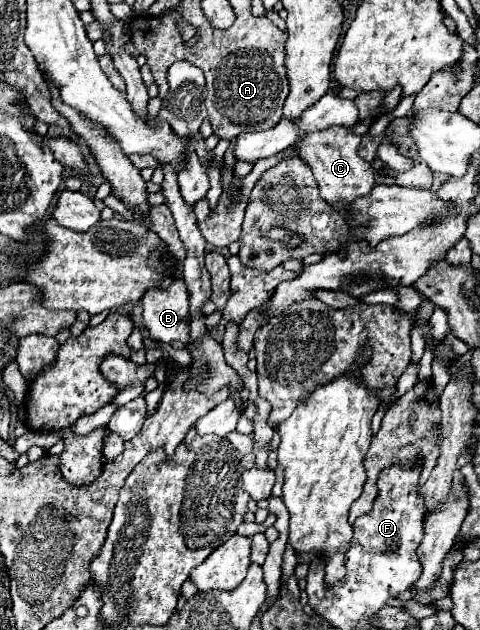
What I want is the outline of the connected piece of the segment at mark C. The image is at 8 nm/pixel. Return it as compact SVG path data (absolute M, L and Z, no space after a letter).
M348 127L314 131L314 133L302 135L294 143L294 147L298 149L298 157L312 169L312 173L318 181L322 199L328 201L330 205L334 205L334 209L342 217L348 215L350 205L356 197L370 193L370 189L374 187L374 171L372 171L370 163L358 155L358 145L360 145L360 137L350 133Z

